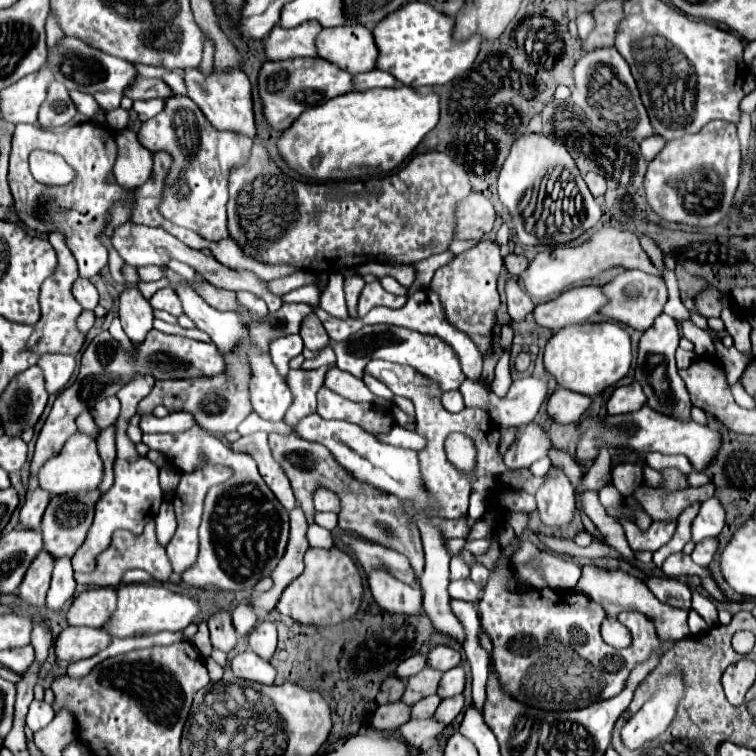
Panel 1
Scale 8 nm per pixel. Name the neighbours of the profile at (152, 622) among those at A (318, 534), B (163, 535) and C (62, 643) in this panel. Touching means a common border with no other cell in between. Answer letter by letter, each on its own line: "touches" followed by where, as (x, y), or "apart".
A: apart
B: apart
C: touches (107, 632)

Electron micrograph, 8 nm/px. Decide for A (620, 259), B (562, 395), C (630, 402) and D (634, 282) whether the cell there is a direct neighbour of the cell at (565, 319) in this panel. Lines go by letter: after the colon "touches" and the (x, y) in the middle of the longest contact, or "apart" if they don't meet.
A: touches (561, 293)
B: apart
C: apart
D: touches (606, 299)

